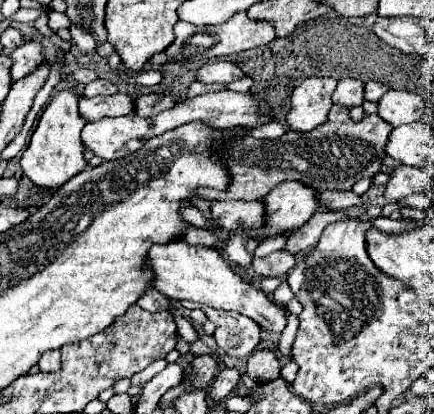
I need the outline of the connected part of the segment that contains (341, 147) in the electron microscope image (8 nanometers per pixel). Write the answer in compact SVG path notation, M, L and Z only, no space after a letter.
M334 105L328 121L318 125L312 133L294 133L288 129L280 139L254 139L250 135L232 137L224 143L216 143L216 153L222 157L228 169L228 189L196 189L202 199L262 199L282 181L302 181L316 191L348 191L362 177L374 177L386 155L386 141L392 127L378 115L366 115L360 123L354 123L348 115L348 107Z

